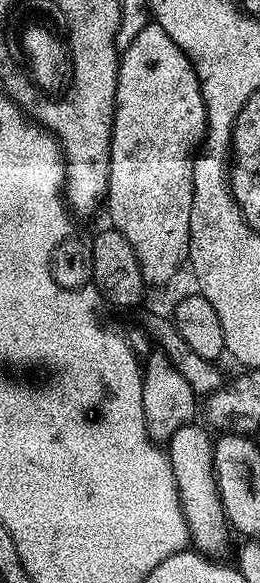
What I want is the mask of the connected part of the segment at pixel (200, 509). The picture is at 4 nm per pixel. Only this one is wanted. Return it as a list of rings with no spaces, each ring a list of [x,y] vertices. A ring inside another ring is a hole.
[[[189,423],[178,427],[174,435],[166,442],[168,461],[172,465],[172,474],[180,492],[182,509],[190,526],[190,535],[199,552],[208,555],[213,551],[212,544],[224,537],[226,518],[220,505],[220,493],[216,489],[216,475],[212,472],[213,438],[208,438],[209,430],[203,424]]]

